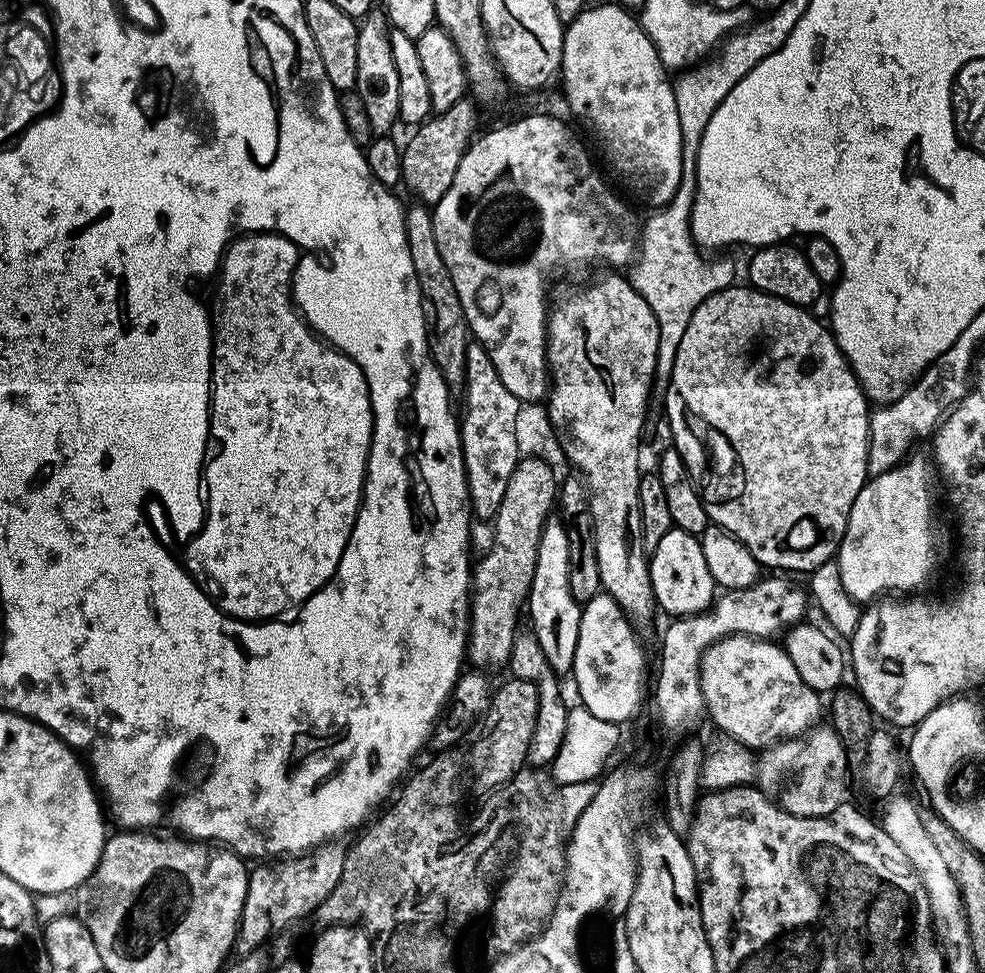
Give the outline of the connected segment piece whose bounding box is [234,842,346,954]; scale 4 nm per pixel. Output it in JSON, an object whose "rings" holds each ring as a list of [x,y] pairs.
{"rings":[[[329,842],[320,845],[319,848],[313,848],[307,854],[290,856],[287,858],[276,858],[271,862],[264,862],[261,868],[253,867],[248,879],[248,890],[246,892],[246,902],[242,906],[242,918],[240,919],[240,930],[238,939],[234,945],[237,953],[243,954],[252,952],[256,948],[262,948],[274,934],[279,934],[285,930],[291,929],[295,920],[311,917],[316,907],[338,886],[338,878],[342,878],[344,869],[344,857],[346,848],[340,845],[340,842]]]}

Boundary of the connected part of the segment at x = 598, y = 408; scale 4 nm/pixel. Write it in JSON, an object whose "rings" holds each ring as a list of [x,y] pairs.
{"rings":[[[616,270],[605,273],[590,281],[588,288],[580,288],[551,305],[546,345],[546,368],[550,373],[546,407],[568,464],[579,473],[588,490],[601,589],[618,602],[629,620],[640,625],[658,612],[648,573],[649,557],[644,555],[644,527],[640,524],[640,431],[656,378],[658,318],[654,318],[654,310],[646,306],[646,298],[634,290],[627,275]]]}

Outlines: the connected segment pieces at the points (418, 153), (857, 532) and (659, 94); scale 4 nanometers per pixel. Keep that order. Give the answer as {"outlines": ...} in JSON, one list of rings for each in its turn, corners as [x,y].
{"outlines":[[[[456,98],[445,112],[437,111],[435,115],[424,121],[415,129],[416,132],[402,148],[403,187],[413,192],[419,203],[434,206],[450,190],[450,182],[454,182],[454,174],[462,162],[465,150],[474,139],[477,131],[476,123],[480,116],[476,113],[478,104],[472,98]]],[[[909,455],[898,466],[886,470],[886,474],[871,477],[858,498],[854,498],[838,553],[842,586],[851,600],[872,602],[885,594],[919,593],[940,564],[940,528],[936,525],[936,496],[932,493],[934,464],[927,455],[916,455]]],[[[619,3],[616,4],[600,4],[597,8],[592,8],[592,6],[585,7],[583,12],[579,12],[566,25],[558,80],[564,83],[564,100],[568,103],[569,110],[596,135],[596,140],[600,143],[600,148],[604,151],[604,156],[608,159],[609,166],[616,172],[625,172],[626,175],[632,176],[633,182],[653,200],[653,205],[659,206],[670,202],[670,198],[676,193],[676,187],[682,174],[682,130],[679,129],[674,84],[670,78],[668,81],[669,73],[666,71],[664,63],[658,58],[658,50],[654,50],[650,38],[640,29],[639,19],[629,9]]]]}

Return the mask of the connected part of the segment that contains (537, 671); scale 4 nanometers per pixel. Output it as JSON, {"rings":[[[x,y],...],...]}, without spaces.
{"rings":[[[524,626],[517,631],[514,638],[512,653],[506,665],[507,671],[518,680],[535,680],[538,690],[538,718],[534,718],[534,734],[530,734],[530,750],[528,751],[528,764],[532,766],[552,766],[558,758],[558,752],[562,749],[563,739],[570,729],[570,710],[560,693],[561,677],[546,662],[546,654],[538,638],[533,634],[531,627]]]}

